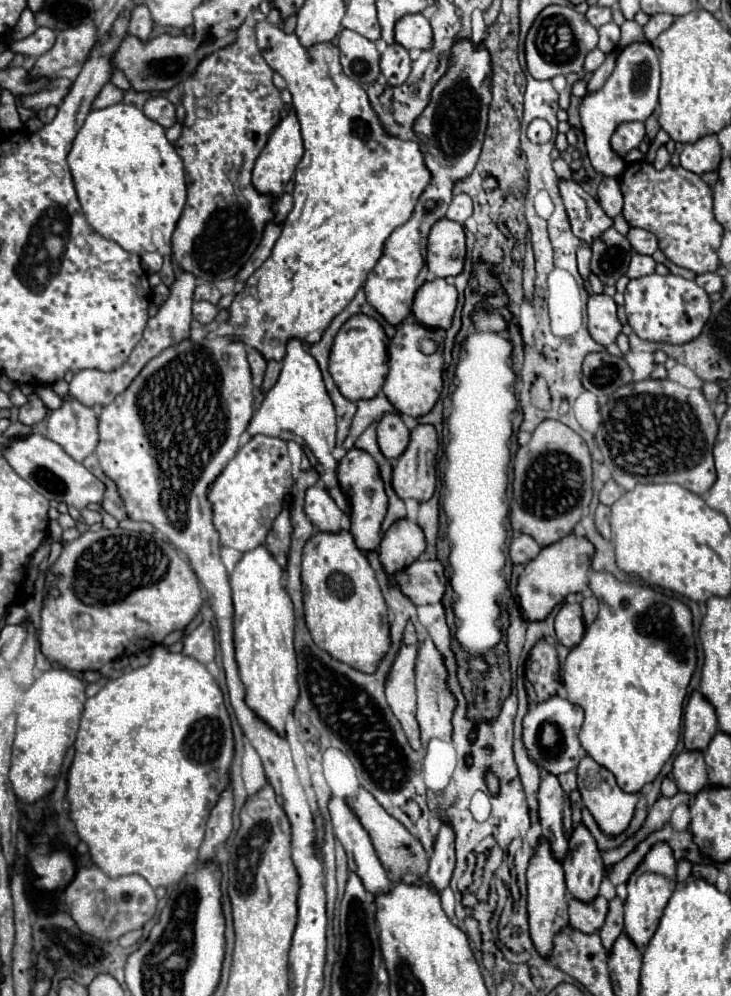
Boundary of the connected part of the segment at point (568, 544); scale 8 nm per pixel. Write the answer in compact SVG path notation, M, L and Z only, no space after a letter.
M574 533L562 537L558 543L542 547L540 555L524 567L516 587L518 605L522 609L522 615L526 615L526 621L546 619L546 615L554 609L554 605L562 603L566 595L588 589L588 571L592 555L594 545L586 537L578 537Z

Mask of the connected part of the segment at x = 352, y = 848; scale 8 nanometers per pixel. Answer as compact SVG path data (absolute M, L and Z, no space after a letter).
M336 797L330 799L328 809L332 815L334 833L346 849L350 871L362 879L366 891L370 891L372 895L388 893L390 879L370 843L368 833L362 829L352 809L346 803L342 803L342 799L336 799Z

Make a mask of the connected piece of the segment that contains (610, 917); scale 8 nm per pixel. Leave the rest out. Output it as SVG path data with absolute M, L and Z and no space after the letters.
M616 895L614 899L610 899L610 909L606 915L606 921L600 929L600 937L602 937L602 945L606 949L612 949L616 937L624 931L624 921L622 921L622 911L624 911L624 903L620 901L620 897Z

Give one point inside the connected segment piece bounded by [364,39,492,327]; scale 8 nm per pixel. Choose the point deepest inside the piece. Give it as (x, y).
(451, 130)

